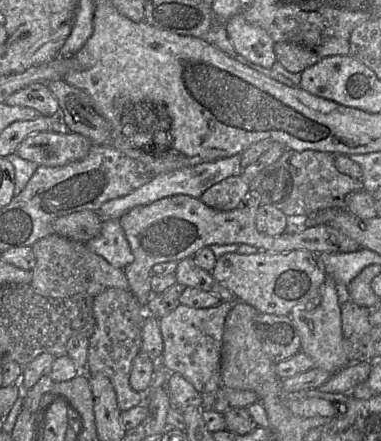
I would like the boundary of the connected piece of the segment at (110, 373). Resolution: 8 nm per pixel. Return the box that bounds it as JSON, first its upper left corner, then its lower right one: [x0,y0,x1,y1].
[85,288,146,412]

